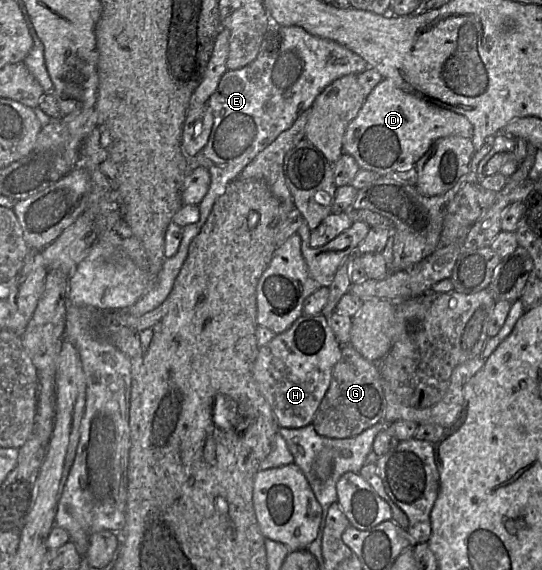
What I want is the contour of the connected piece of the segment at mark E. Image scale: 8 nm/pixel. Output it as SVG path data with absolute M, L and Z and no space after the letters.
M276 26L276 29L278 40L269 40L269 29L256 59L240 69L228 69L208 99L207 106L214 117L210 136L206 146L190 157L193 168L206 168L211 177L209 190L198 205L200 218L182 227L182 241L177 253L165 259L156 277L150 277L150 289L133 306L121 310L142 316L161 305L172 291L187 258L190 243L199 234L214 203L224 194L227 185L241 176L244 168L260 151L310 109L328 85L345 75L358 75L369 68L361 56L335 41L311 35L298 26Z

